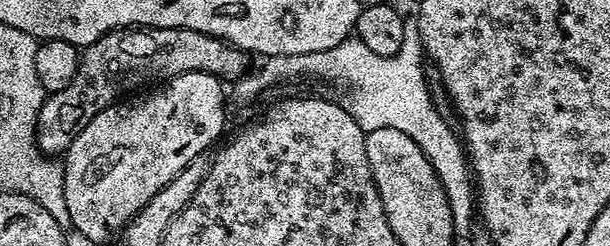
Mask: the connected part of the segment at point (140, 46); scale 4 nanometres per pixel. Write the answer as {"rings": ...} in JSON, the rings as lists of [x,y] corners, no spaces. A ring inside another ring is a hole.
{"rings":[[[116,28],[81,53],[78,76],[71,84],[64,86],[64,90],[47,95],[38,115],[38,148],[47,157],[61,157],[72,146],[76,134],[80,134],[80,130],[100,114],[100,110],[121,101],[125,92],[133,93],[155,82],[165,82],[189,72],[207,72],[223,82],[233,82],[247,74],[246,60],[247,53],[242,49],[196,30]]]}

